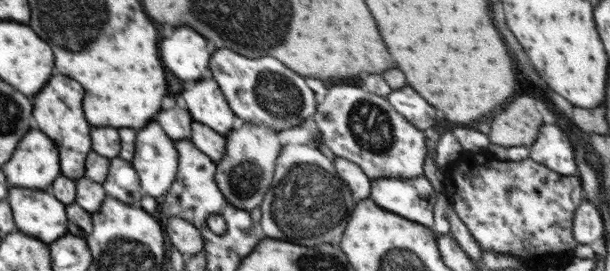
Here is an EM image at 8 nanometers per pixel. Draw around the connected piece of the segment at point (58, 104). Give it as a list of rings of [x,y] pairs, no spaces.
[[[54,75],[54,79],[46,83],[46,91],[40,91],[34,97],[34,115],[38,115],[38,123],[42,123],[42,131],[46,131],[50,139],[60,141],[58,147],[62,147],[62,173],[70,179],[84,177],[84,161],[86,155],[92,151],[90,125],[84,119],[82,97],[84,97],[82,85],[64,75]]]

